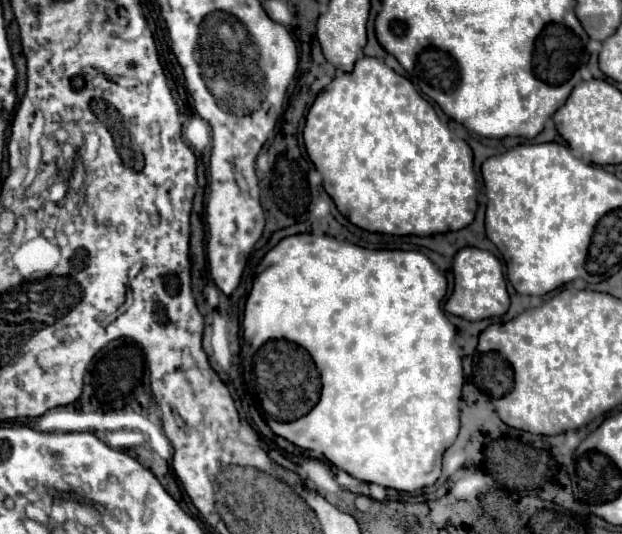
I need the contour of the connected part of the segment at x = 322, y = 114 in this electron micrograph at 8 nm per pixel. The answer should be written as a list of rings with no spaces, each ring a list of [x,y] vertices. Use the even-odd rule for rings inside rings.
[[[360,58],[354,66],[352,72],[342,72],[338,74],[328,86],[326,90],[322,90],[318,94],[318,98],[314,100],[312,108],[308,110],[306,116],[306,126],[304,126],[304,146],[306,152],[310,156],[310,160],[314,162],[316,170],[322,174],[324,178],[324,190],[328,192],[328,196],[332,199],[334,208],[341,215],[347,218],[354,226],[368,232],[378,232],[378,234],[387,234],[392,236],[432,236],[440,233],[452,232],[466,228],[470,222],[475,219],[476,212],[480,204],[476,199],[477,179],[474,178],[474,164],[472,164],[472,148],[458,136],[454,136],[448,126],[444,126],[438,118],[438,114],[434,112],[434,108],[416,92],[416,88],[412,86],[412,82],[400,74],[396,74],[390,66],[386,66],[382,60],[378,58]]]

